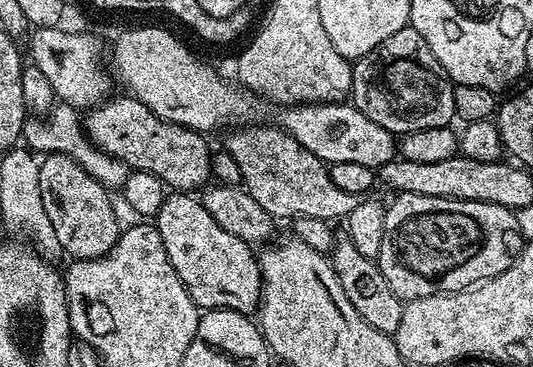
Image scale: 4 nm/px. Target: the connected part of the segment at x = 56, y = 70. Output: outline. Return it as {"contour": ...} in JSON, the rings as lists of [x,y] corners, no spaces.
{"contour":[[[55,27],[38,28],[28,37],[29,50],[33,54],[31,64],[47,76],[56,99],[61,104],[70,104],[73,108],[81,108],[80,110],[88,110],[110,95],[110,73],[107,71],[106,61],[105,64],[101,61],[101,44],[89,35],[84,31],[64,32],[63,29]]]}

